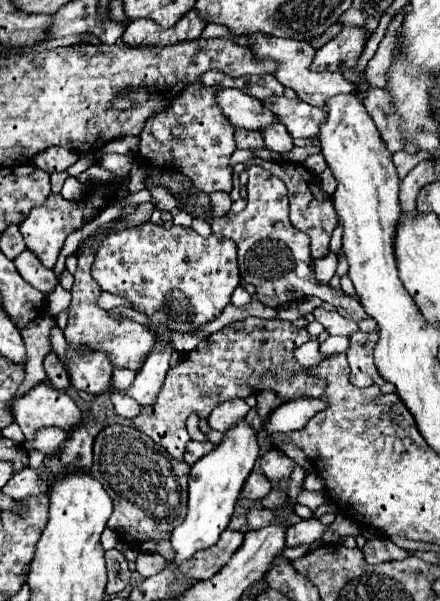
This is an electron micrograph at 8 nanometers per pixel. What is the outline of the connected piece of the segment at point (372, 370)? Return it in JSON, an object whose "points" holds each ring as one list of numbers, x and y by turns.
{"points":[[356,330,350,336,350,348,346,352,348,364,350,364,350,382,360,388,376,384,382,394,394,392,394,386,378,374,378,370,372,362,372,346,374,344,376,344,376,332]]}

